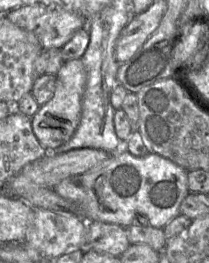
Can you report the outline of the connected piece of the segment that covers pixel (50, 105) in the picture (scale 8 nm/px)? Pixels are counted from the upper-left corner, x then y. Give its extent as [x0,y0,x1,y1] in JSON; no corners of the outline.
[31,59,87,150]

